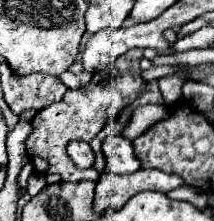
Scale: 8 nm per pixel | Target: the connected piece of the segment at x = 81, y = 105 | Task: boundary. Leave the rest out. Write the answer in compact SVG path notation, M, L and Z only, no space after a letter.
M131 49L125 55L121 55L121 59L117 61L115 75L113 75L113 69L107 67L95 73L87 87L77 91L67 91L61 101L37 111L37 115L33 117L33 133L27 141L27 157L35 173L39 175L59 173L63 181L73 181L73 183L99 179L99 173L95 169L79 169L67 157L67 143L73 139L91 141L105 127L109 119L117 117L123 111L123 107L127 107L133 99L141 95L141 89L145 85L145 81L141 79L141 67L139 67L141 59L143 59L143 51Z

